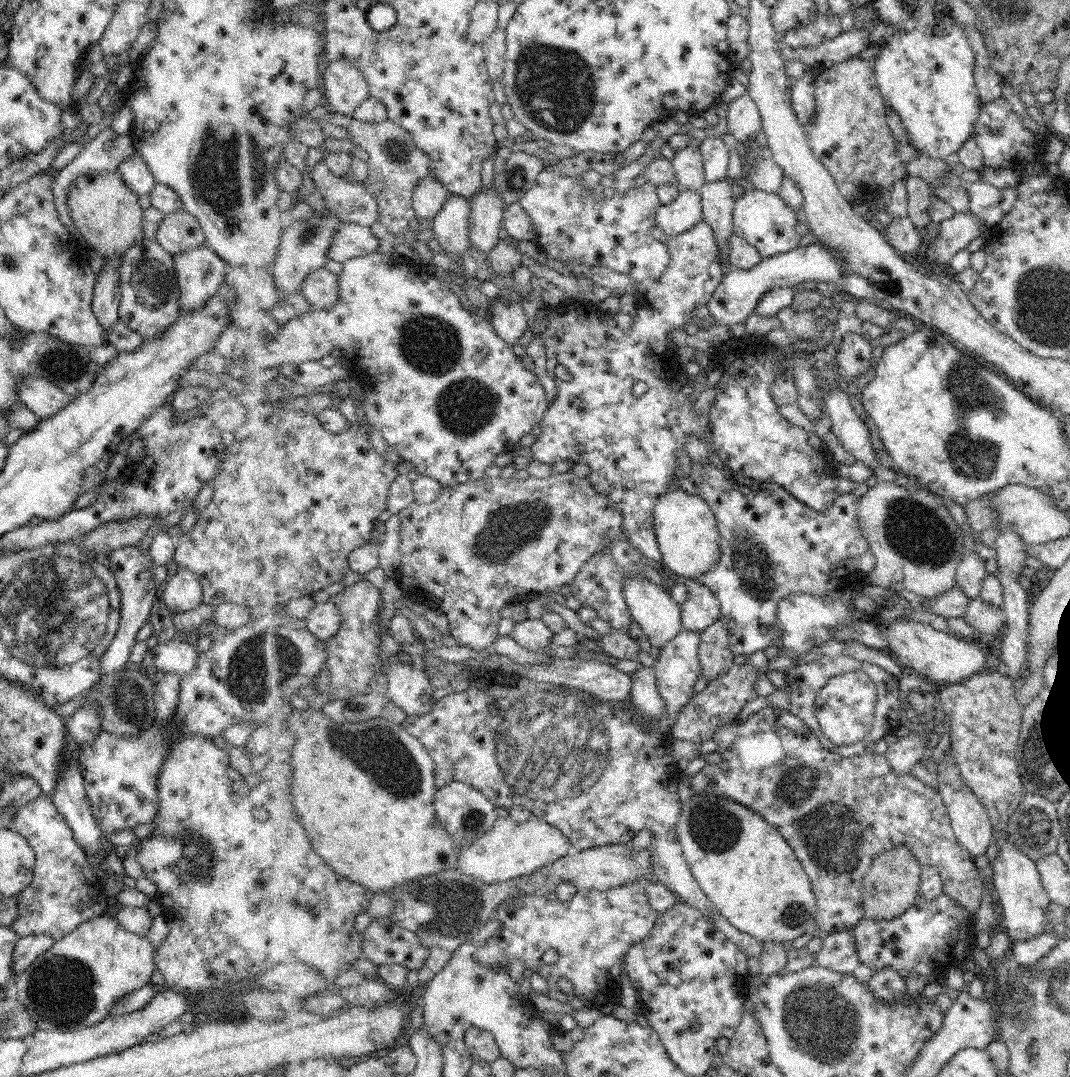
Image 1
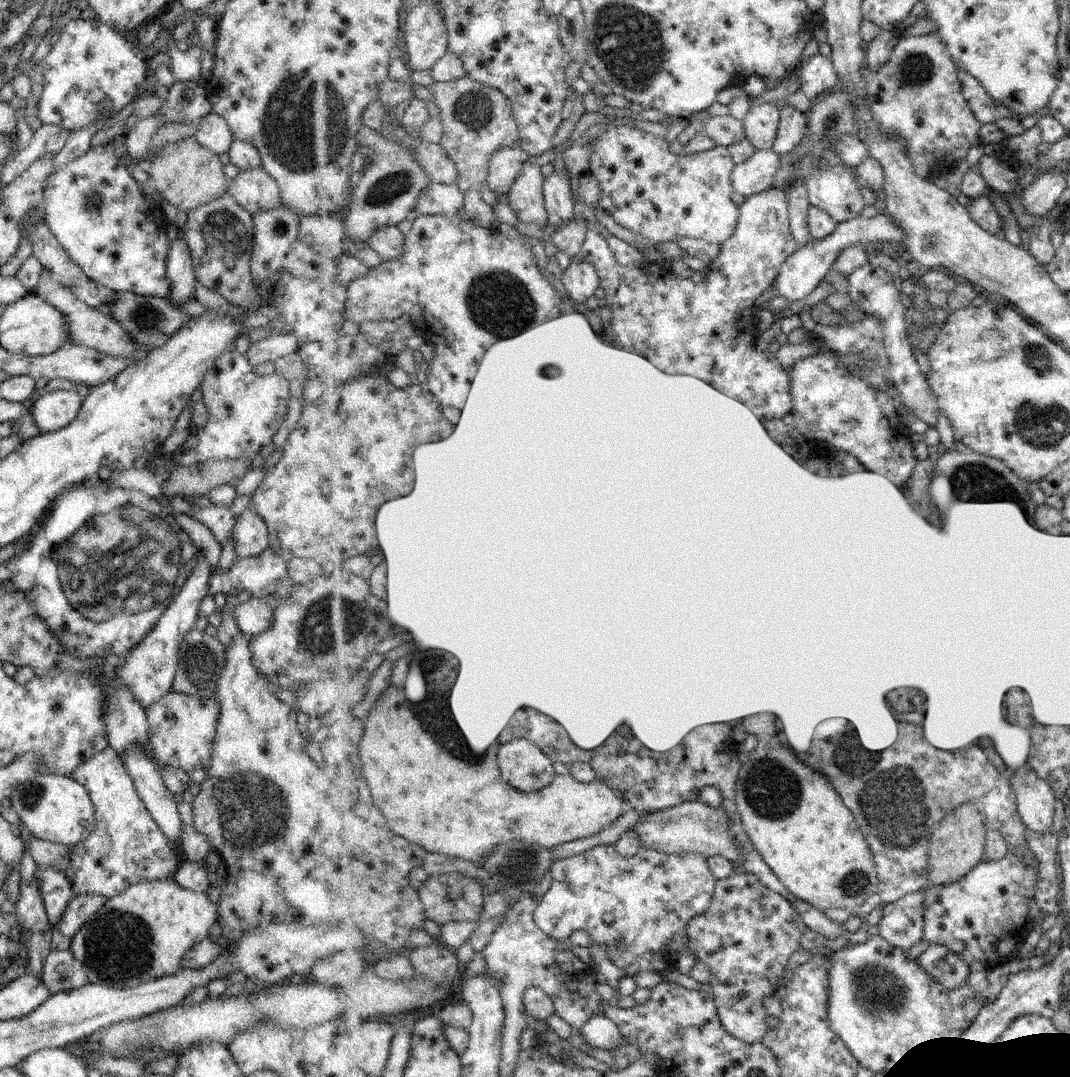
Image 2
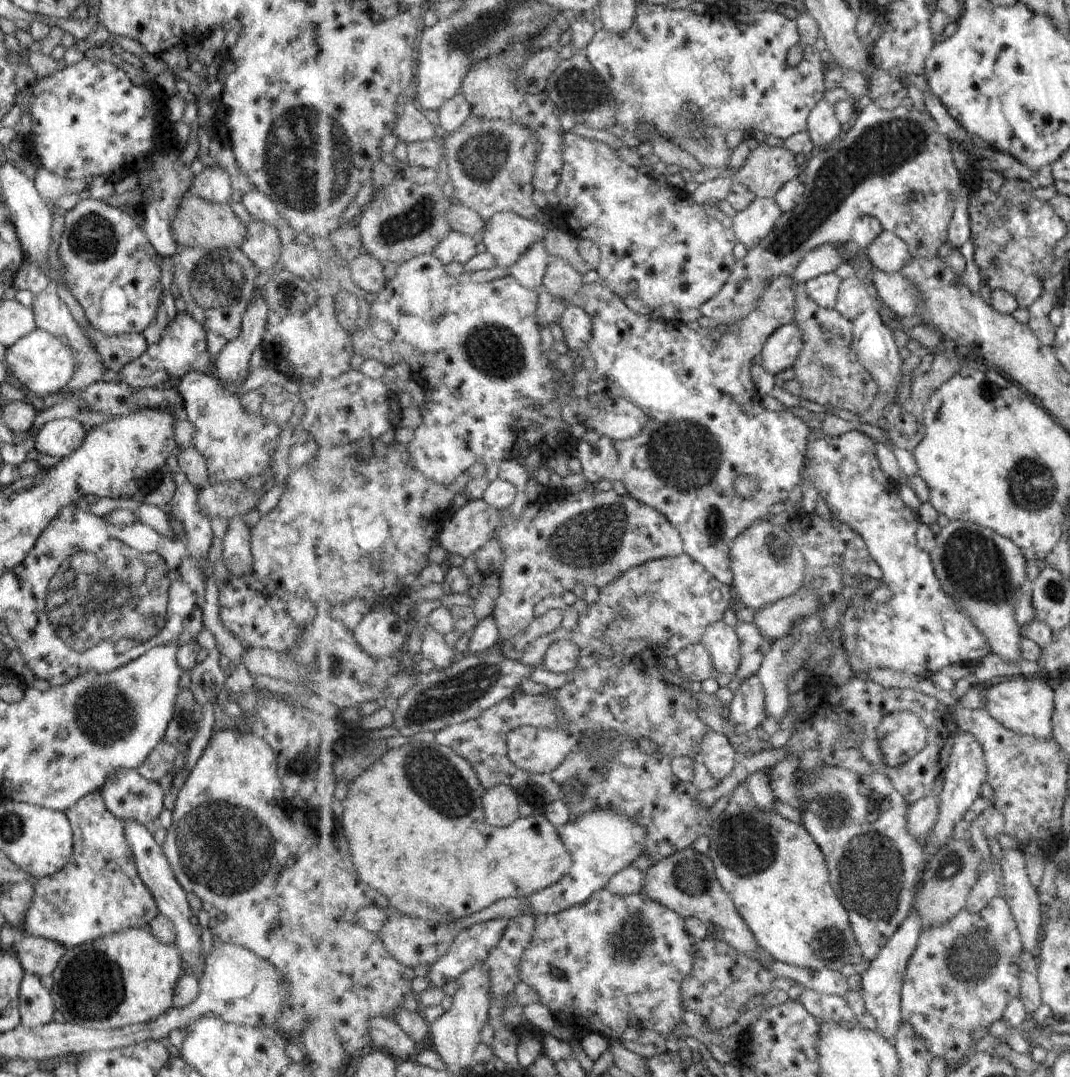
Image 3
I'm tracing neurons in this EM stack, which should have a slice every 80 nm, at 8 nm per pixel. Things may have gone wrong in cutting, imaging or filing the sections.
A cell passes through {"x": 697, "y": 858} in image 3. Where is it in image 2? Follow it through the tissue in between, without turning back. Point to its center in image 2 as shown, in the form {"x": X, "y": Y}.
{"x": 690, "y": 828}

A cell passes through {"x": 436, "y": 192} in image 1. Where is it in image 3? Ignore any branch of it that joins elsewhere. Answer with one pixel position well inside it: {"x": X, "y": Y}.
{"x": 508, "y": 237}

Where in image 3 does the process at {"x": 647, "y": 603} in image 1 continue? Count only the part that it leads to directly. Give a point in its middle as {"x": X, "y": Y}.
{"x": 722, "y": 641}

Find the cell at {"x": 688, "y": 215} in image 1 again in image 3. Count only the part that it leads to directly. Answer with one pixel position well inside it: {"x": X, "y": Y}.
{"x": 755, "y": 224}

